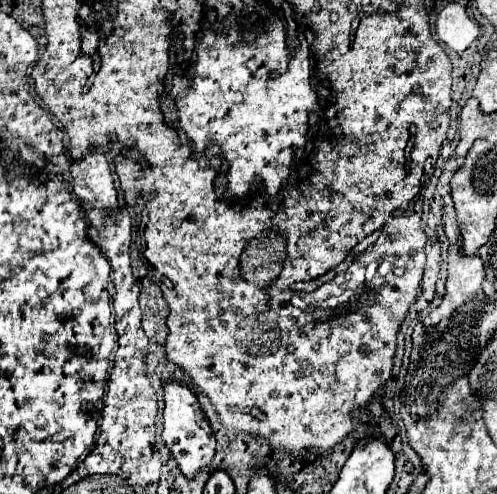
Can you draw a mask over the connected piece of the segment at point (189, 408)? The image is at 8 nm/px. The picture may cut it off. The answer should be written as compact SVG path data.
M163 380L163 398L165 398L163 440L167 448L173 452L179 470L187 478L195 478L199 470L205 464L209 464L211 458L215 456L215 438L213 438L211 424L201 410L197 394L189 386L183 386L179 380Z

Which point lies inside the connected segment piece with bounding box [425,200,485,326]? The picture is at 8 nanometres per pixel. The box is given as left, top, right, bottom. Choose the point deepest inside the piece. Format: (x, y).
(465, 273)

